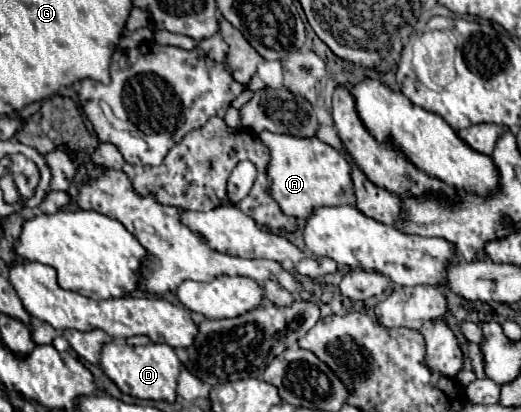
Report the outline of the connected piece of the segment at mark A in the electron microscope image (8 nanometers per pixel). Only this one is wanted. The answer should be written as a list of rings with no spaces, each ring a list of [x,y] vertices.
[[[268,130],[260,132],[258,136],[270,148],[270,192],[284,214],[296,216],[298,220],[306,220],[312,216],[314,208],[356,204],[356,194],[350,176],[352,168],[338,150],[320,142],[318,138],[294,138],[286,134],[272,134]]]

